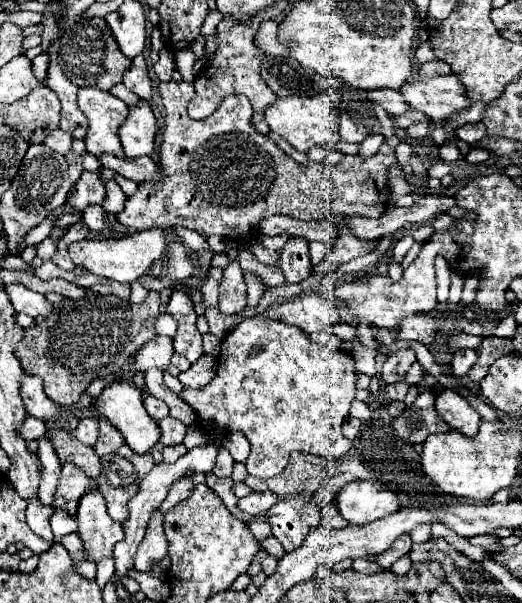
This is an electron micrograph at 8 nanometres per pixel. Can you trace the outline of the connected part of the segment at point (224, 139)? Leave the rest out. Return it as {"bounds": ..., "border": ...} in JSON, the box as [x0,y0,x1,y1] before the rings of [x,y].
{"bounds":[118,83,396,243],"border":[[[160,83],[159,93],[162,98],[164,109],[166,109],[166,127],[164,127],[164,143],[161,143],[159,148],[159,166],[162,173],[162,183],[140,183],[138,185],[138,191],[134,197],[130,197],[126,201],[126,211],[122,211],[118,215],[118,219],[126,225],[126,227],[134,227],[138,231],[144,231],[144,229],[152,229],[152,227],[158,227],[158,229],[166,229],[166,227],[174,227],[174,225],[184,225],[188,229],[194,229],[198,233],[204,233],[206,237],[210,235],[220,235],[220,237],[226,237],[230,243],[244,243],[244,239],[248,237],[256,237],[258,231],[258,223],[264,221],[268,215],[288,215],[288,217],[296,217],[296,219],[314,219],[314,221],[322,221],[322,219],[340,219],[340,217],[380,217],[386,209],[388,209],[388,167],[392,163],[396,163],[396,157],[394,157],[394,149],[388,147],[388,145],[382,145],[380,151],[368,159],[360,159],[358,155],[346,155],[338,165],[330,165],[330,163],[296,163],[292,157],[288,157],[268,135],[262,135],[258,133],[254,127],[252,127],[252,107],[250,107],[250,101],[244,97],[244,95],[228,95],[222,105],[216,109],[216,113],[212,113],[210,117],[202,120],[193,120],[188,115],[187,105],[188,101],[195,95],[195,88],[192,83]]]}

